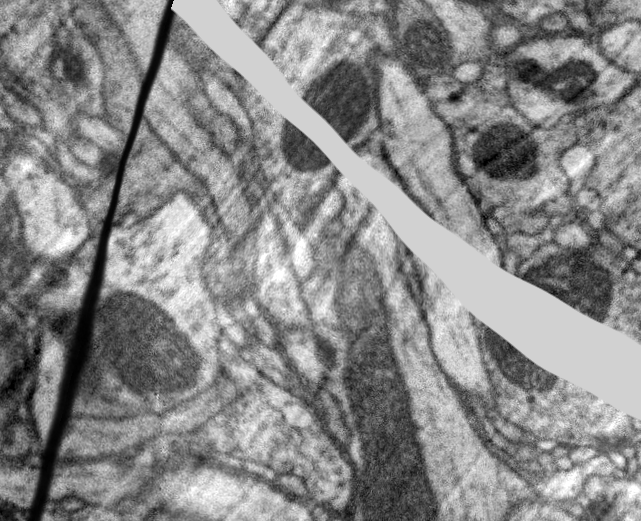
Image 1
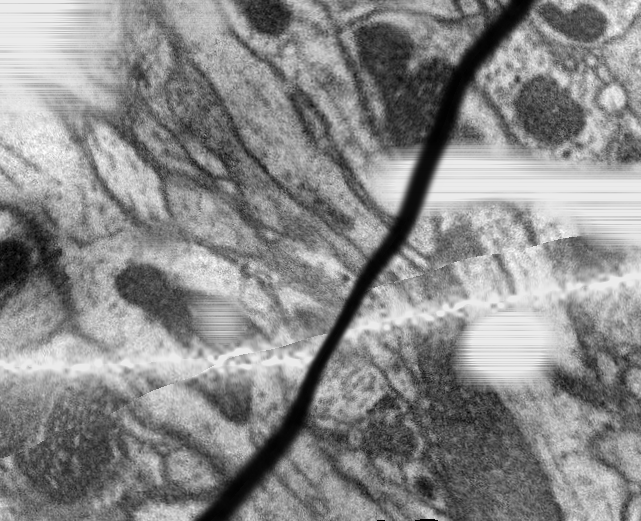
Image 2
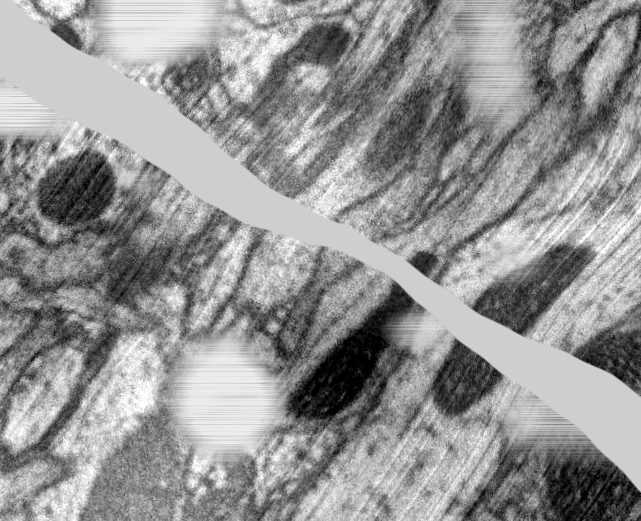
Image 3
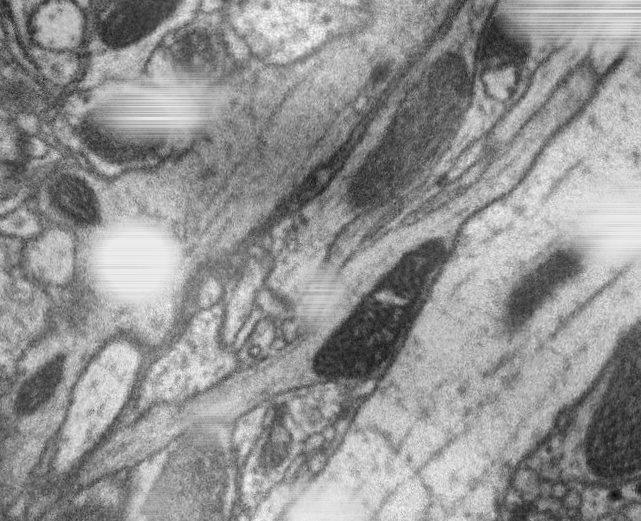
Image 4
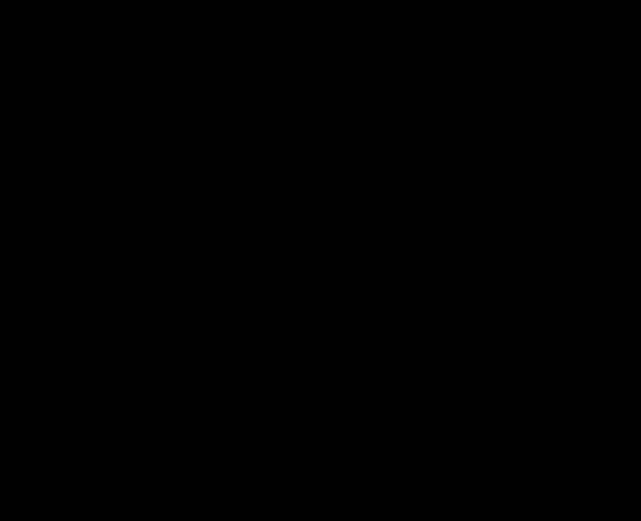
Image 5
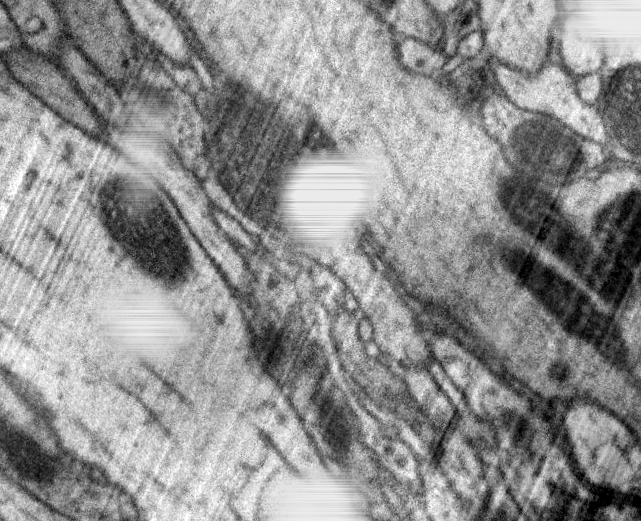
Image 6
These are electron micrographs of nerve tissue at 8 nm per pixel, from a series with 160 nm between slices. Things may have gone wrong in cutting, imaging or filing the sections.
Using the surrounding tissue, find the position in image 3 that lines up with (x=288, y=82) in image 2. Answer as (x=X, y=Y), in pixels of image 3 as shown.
(x=396, y=55)

